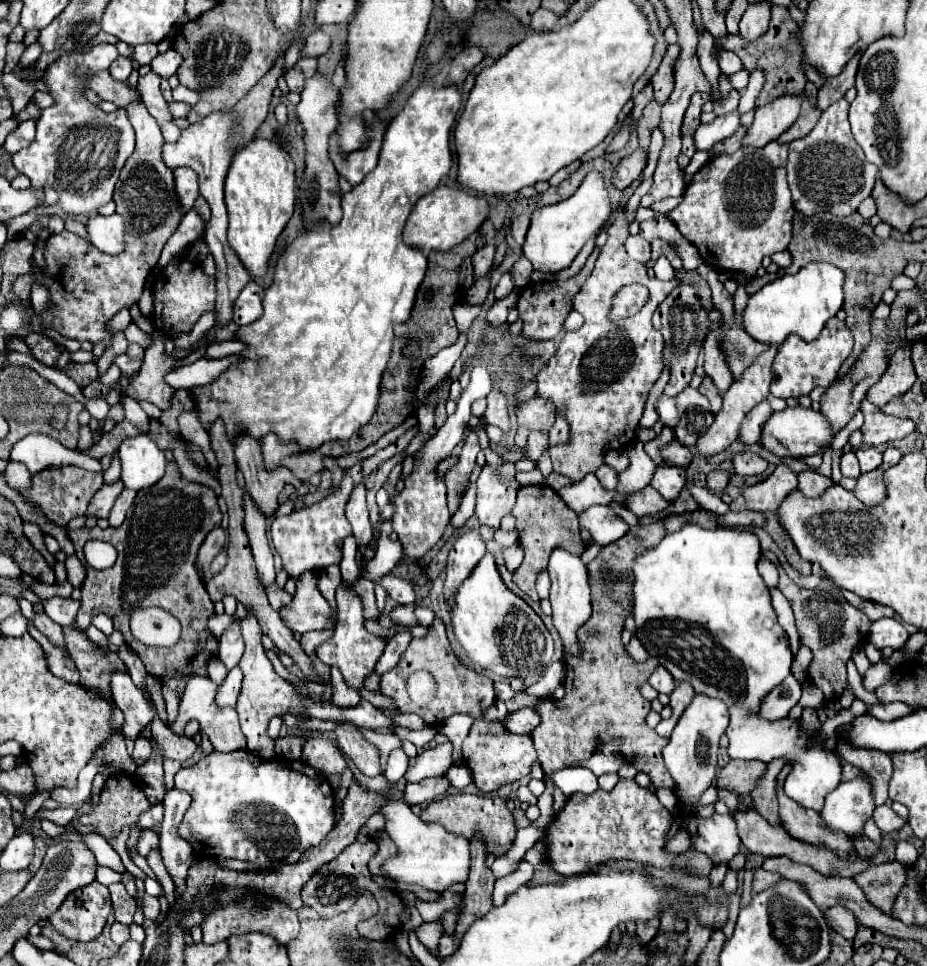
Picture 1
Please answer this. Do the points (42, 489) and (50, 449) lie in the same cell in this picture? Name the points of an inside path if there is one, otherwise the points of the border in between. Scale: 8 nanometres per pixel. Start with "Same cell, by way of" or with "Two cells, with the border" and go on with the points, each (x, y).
Two cells, with the border (32, 475), (47, 468), (58, 468), (59, 466), (69, 464), (74, 464), (91, 472), (103, 473)

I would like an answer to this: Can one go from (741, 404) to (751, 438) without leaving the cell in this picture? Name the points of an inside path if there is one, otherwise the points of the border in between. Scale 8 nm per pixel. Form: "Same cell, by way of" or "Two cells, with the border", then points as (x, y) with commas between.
Two cells, with the border (738, 440), (739, 430), (741, 429), (741, 424), (743, 423), (745, 416), (747, 416), (747, 414), (757, 404), (759, 404), (760, 401), (767, 399)

